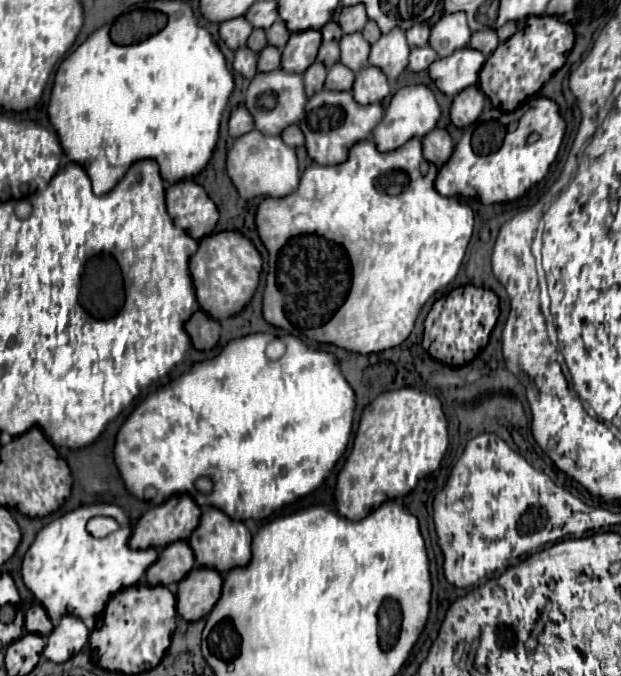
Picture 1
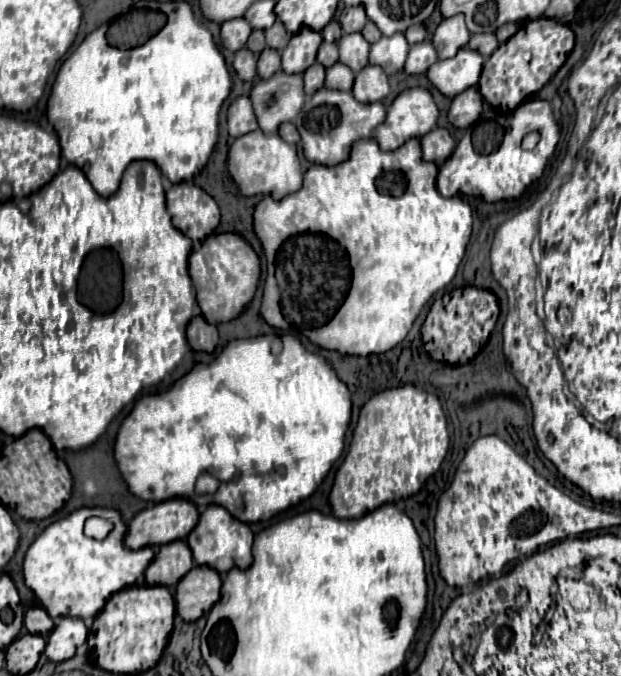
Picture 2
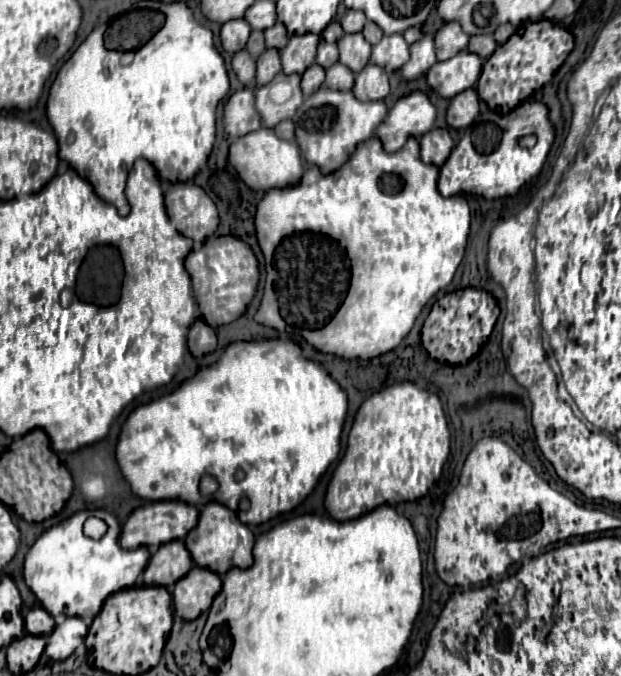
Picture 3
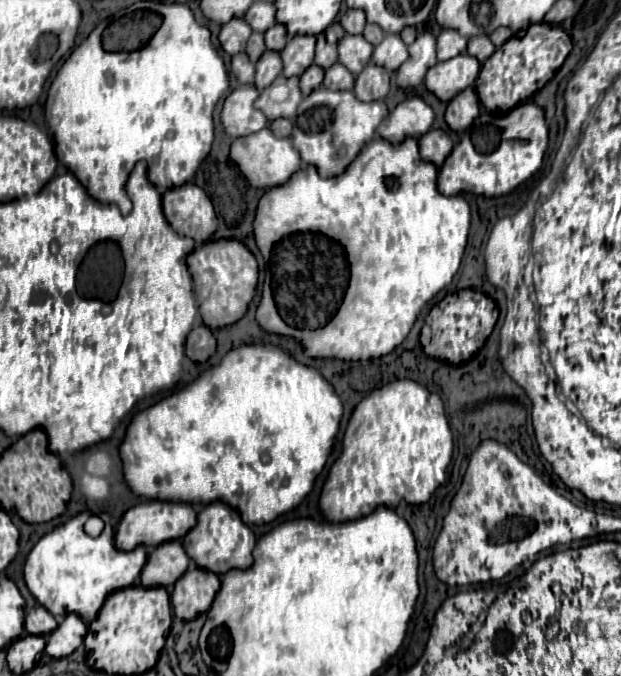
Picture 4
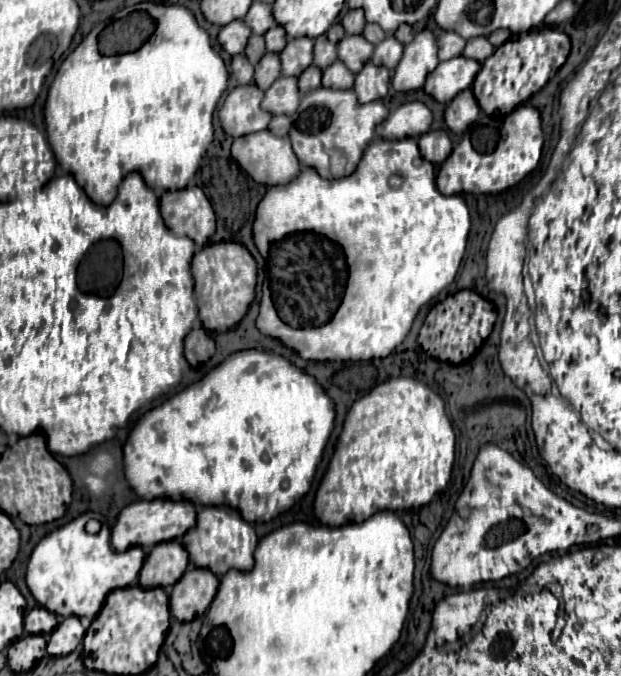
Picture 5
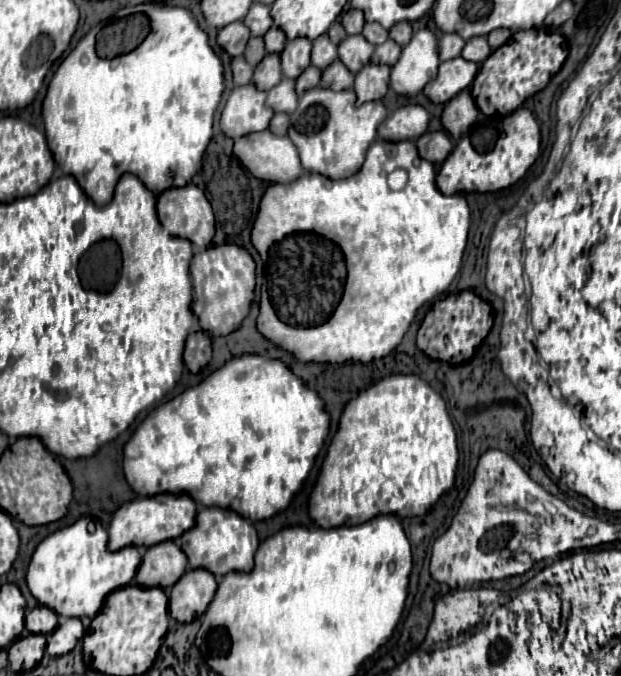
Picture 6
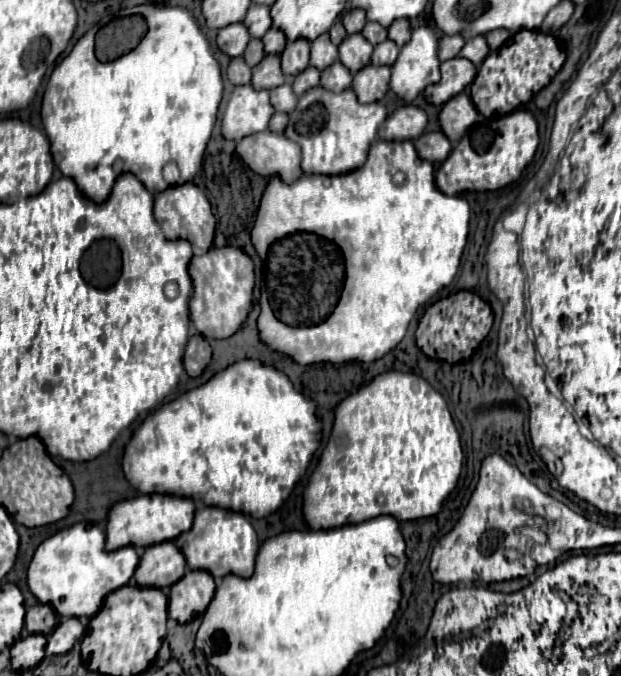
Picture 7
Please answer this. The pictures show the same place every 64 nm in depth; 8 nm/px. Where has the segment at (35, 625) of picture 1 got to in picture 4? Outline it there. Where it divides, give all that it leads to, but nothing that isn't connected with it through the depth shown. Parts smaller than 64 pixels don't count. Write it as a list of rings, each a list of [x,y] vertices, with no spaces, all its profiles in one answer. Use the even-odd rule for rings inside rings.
[[[36,606],[32,608],[28,614],[26,614],[26,632],[28,634],[38,634],[38,636],[48,636],[54,628],[58,626],[56,618],[42,606]]]

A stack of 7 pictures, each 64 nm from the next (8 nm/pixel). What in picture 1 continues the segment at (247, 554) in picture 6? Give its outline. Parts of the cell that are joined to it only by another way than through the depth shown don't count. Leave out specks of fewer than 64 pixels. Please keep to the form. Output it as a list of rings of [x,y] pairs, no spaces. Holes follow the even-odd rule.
[[[206,508],[198,528],[188,538],[188,544],[194,550],[196,562],[206,568],[216,568],[220,574],[228,572],[230,568],[236,568],[236,566],[246,566],[250,562],[250,558],[252,558],[250,542],[252,542],[252,534],[246,528],[246,524],[232,520],[218,508]]]

